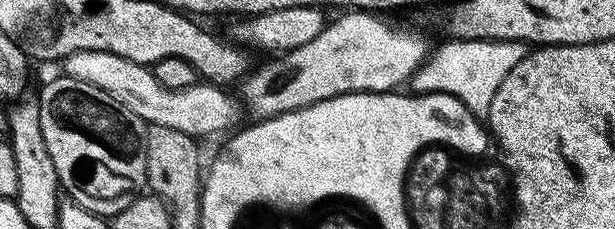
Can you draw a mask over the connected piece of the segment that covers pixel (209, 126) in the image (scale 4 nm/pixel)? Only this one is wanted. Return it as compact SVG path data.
M78 51L68 55L61 63L62 74L77 81L89 81L97 89L105 89L109 97L121 101L125 109L133 109L148 125L166 125L168 129L181 129L181 133L202 137L230 132L239 119L241 103L238 98L226 95L222 86L210 81L200 81L185 89L169 89L157 81L154 70L146 63L117 57L117 53L104 51Z

